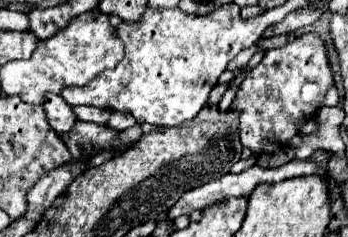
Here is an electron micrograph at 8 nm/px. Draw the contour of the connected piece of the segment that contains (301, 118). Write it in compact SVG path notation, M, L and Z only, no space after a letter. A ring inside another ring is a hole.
M306 33L280 49L266 51L264 59L246 73L232 103L232 109L240 111L242 145L254 149L254 157L258 157L260 143L288 143L322 107L324 95L332 83L324 41L314 33Z

